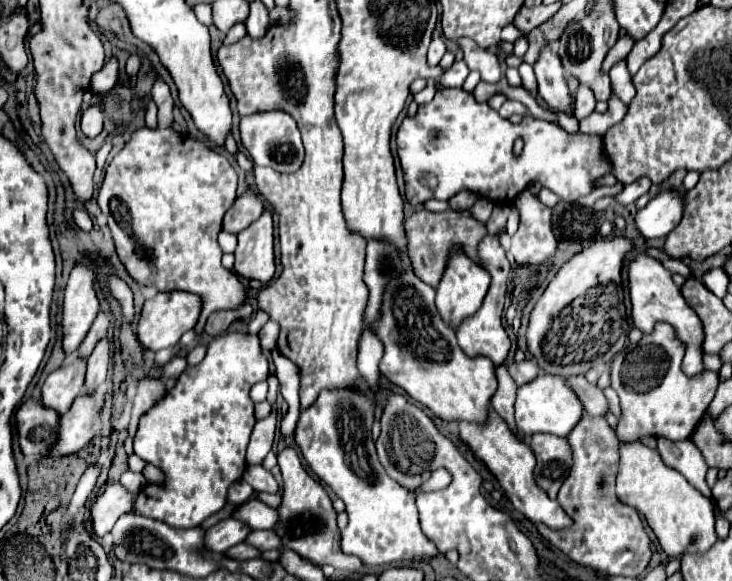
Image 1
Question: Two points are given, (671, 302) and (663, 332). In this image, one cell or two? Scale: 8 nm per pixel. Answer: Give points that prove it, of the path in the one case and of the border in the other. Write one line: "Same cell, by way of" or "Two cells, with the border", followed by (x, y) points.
Two cells, with the border (644, 334), (651, 333), (654, 330), (655, 324), (660, 321), (673, 325), (678, 337), (686, 344), (686, 354), (681, 364), (682, 367)

